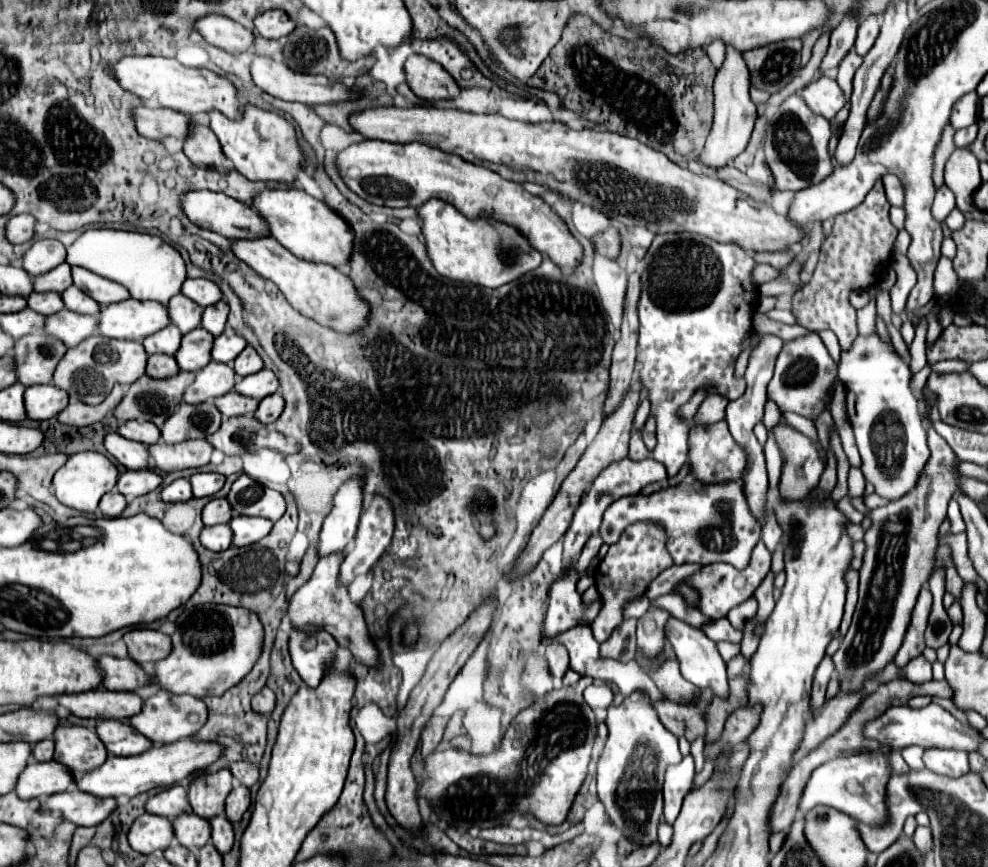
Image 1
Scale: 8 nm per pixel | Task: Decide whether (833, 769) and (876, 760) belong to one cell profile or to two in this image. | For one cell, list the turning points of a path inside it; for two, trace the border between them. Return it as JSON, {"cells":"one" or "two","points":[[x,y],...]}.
{"cells":"one","points":[[856,773]]}

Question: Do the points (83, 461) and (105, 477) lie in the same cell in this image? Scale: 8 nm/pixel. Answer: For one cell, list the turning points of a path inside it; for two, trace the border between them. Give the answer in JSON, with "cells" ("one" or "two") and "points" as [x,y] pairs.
{"cells":"one","points":[[94,466]]}

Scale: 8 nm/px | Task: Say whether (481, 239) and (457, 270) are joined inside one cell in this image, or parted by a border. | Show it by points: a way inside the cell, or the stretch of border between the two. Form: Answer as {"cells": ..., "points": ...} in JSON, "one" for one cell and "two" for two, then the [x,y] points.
{"cells":"one","points":[[479,262]]}

